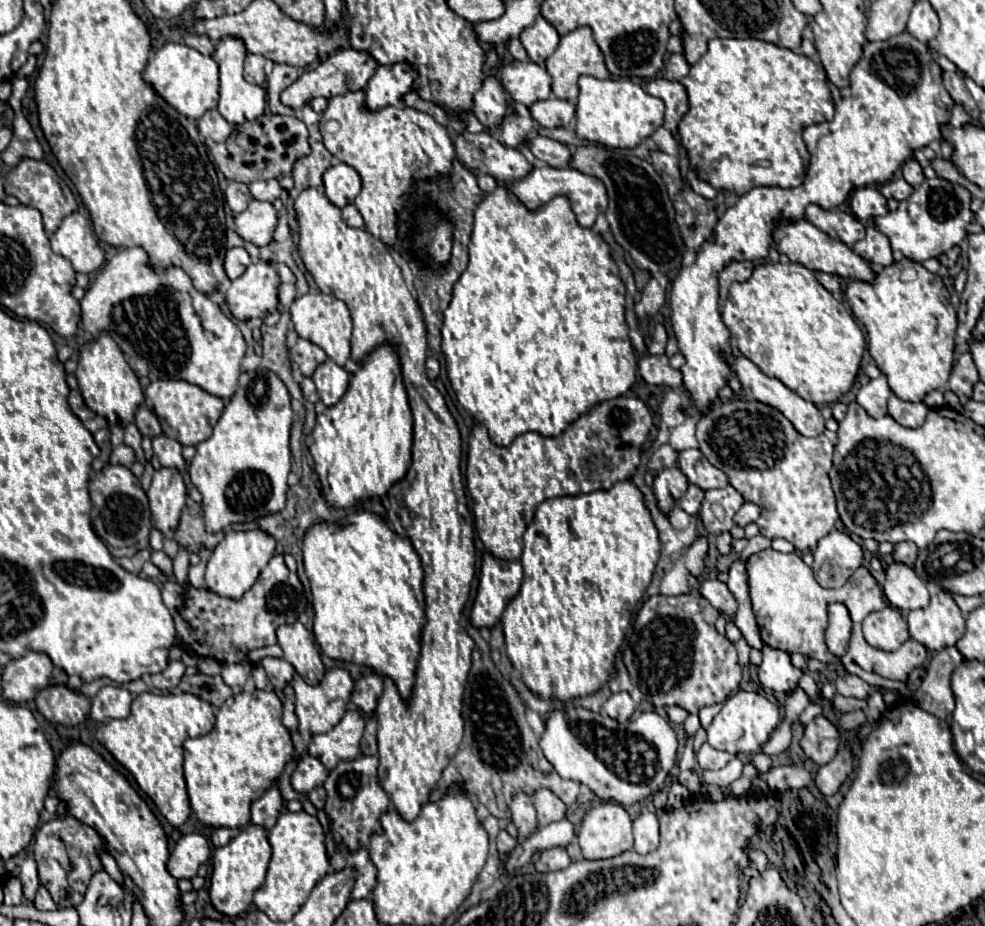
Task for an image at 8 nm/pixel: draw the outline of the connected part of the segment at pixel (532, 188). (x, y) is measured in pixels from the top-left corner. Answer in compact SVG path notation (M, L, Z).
M543 166L543 168L533 168L523 180L515 182L509 186L511 192L531 210L535 210L537 206L545 204L547 200L551 200L553 196L557 194L563 194L569 198L571 202L571 208L577 216L577 222L583 226L583 228L591 228L597 220L599 214L603 214L607 210L607 190L603 186L603 182L599 182L599 178L595 176L589 176L589 174L583 174L575 168L551 168L551 166Z

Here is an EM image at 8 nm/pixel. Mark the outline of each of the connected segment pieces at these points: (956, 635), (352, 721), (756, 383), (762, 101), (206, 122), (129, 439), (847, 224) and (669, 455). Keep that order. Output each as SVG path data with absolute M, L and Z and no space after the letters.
M935 592L927 608L907 614L909 634L921 642L929 652L939 652L947 646L955 646L963 636L965 618L949 592Z
M347 710L341 722L325 734L315 734L309 742L309 754L321 760L331 770L339 760L351 760L359 756L359 742L363 736L365 720L359 710Z
M737 354L737 356L733 358L733 370L735 370L737 378L739 378L741 384L743 384L743 392L747 394L747 398L755 398L755 400L759 400L759 402L763 402L763 404L769 404L769 406L777 408L777 410L795 426L795 430L799 430L799 434L813 438L813 436L819 436L819 434L825 430L825 420L823 420L823 416L821 416L821 412L819 412L819 408L817 408L815 404L811 404L811 402L803 400L801 396L797 396L793 390L789 390L789 388L787 388L783 382L779 382L777 378L765 376L765 374L763 374L751 360L747 360L745 356Z
M715 38L681 84L689 94L689 112L679 122L679 144L687 150L689 168L697 170L699 180L709 182L715 190L733 192L735 196L743 196L755 186L793 188L803 184L809 152L801 140L801 132L811 124L831 120L835 114L827 76L821 66L815 68L811 58L763 40Z
M207 110L197 120L197 128L199 128L201 136L215 140L215 142L225 142L231 134L231 124L217 110Z
M134 423L128 424L124 428L124 442L135 451L137 461L144 464L146 460L141 447L142 435Z
M809 204L805 210L805 218L813 226L817 226L825 234L829 234L831 238L845 242L849 248L853 248L855 242L863 240L863 234L865 234L865 226L855 216L851 216L847 212L823 210L815 204Z
M663 444L653 452L647 466L651 470L663 470L663 468L669 468L669 466L675 466L675 464L677 464L677 452L669 444Z

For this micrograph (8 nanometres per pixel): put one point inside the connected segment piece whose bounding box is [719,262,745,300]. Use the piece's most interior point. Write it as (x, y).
(735, 269)

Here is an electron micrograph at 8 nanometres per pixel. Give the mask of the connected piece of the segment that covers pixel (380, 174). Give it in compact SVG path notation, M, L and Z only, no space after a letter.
M363 90L329 98L321 118L325 148L361 176L363 188L355 198L355 206L365 220L365 228L385 244L395 244L395 212L405 204L401 196L411 190L411 182L451 170L455 148L447 130L435 122L431 114L423 114L409 106L385 106L371 112L365 106Z

